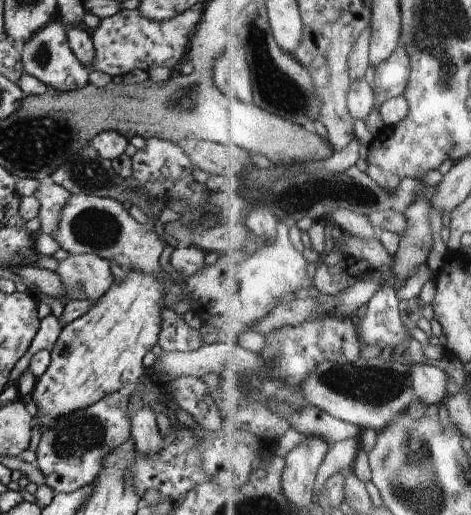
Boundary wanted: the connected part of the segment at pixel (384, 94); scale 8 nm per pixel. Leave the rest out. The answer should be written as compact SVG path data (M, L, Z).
M400 47L377 68L375 91L377 107L382 107L390 99L405 96L412 78L413 59L407 48Z

